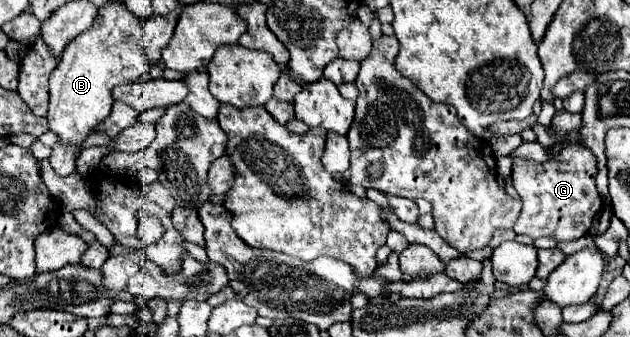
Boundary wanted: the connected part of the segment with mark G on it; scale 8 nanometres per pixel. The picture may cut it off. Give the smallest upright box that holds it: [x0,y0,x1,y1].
[488,144,602,250]

